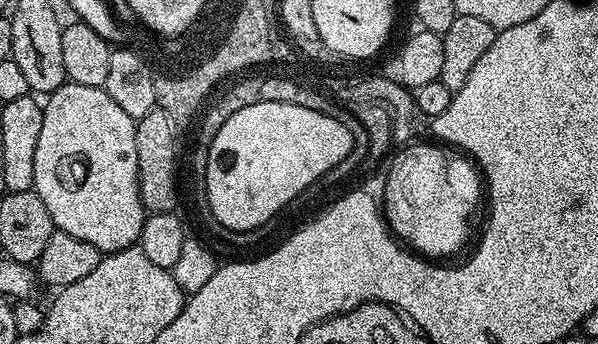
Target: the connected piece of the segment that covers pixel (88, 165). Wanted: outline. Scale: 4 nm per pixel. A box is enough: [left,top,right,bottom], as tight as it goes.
[34,83,146,255]

